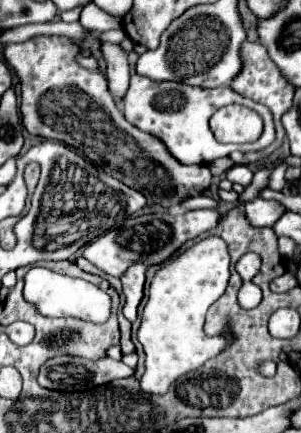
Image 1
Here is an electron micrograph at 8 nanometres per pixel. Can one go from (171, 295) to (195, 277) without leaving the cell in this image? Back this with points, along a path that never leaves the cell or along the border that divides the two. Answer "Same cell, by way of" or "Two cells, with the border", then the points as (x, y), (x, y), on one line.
Same cell, by way of (183, 286)

